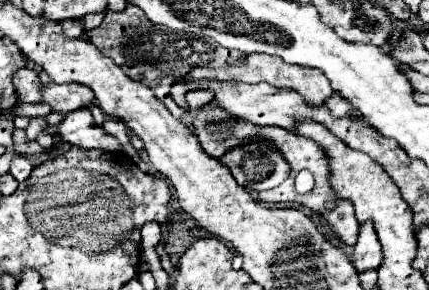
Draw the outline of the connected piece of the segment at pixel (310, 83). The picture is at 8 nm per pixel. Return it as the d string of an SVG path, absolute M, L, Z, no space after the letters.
M245 55L245 63L241 65L229 65L229 67L219 67L219 69L205 69L205 67L195 67L189 75L187 75L187 81L189 81L189 89L195 91L195 83L199 81L245 81L245 83L271 83L275 87L287 87L287 89L293 89L293 91L299 91L307 103L311 105L323 105L325 99L329 95L333 95L331 91L331 85L329 85L329 79L321 73L321 71L315 71L311 67L295 67L295 65L289 65L289 63L283 63L283 59L275 59L271 55Z

